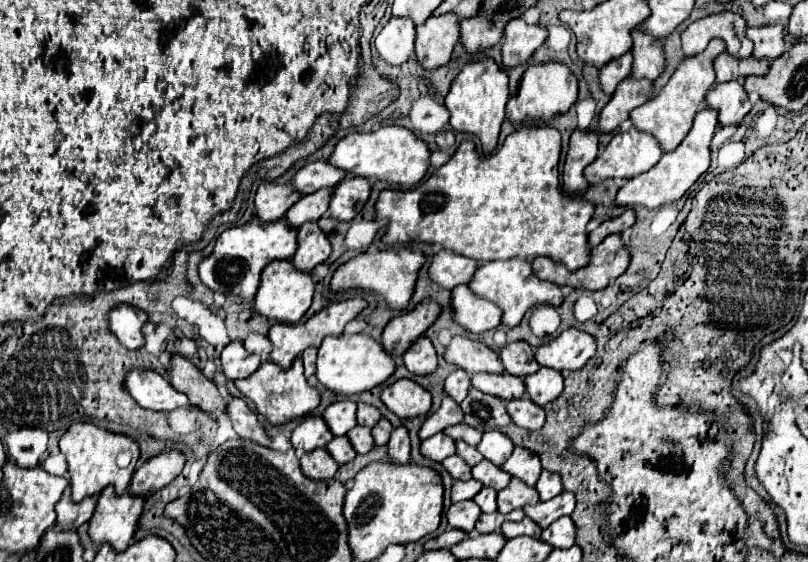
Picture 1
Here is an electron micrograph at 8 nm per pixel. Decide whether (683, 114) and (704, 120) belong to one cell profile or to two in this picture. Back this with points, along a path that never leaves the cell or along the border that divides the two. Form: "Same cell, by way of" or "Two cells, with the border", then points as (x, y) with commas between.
Two cells, with the border (664, 152), (674, 151), (683, 142), (683, 139), (687, 137), (689, 131), (691, 131), (691, 129), (693, 128), (695, 115), (703, 107), (705, 107)

